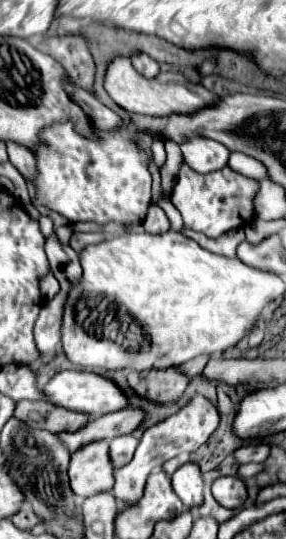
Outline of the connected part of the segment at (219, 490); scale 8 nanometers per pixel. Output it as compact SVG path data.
M223 476L213 482L213 496L225 508L241 508L247 500L245 480L239 476Z

